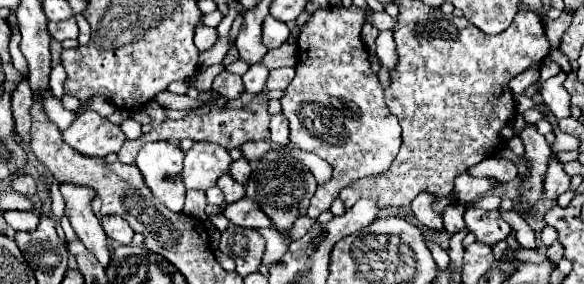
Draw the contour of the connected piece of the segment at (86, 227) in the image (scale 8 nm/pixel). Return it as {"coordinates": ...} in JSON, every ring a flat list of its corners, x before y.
{"coordinates":[[60,183,60,193,64,197,66,209,64,215,70,219,72,229,84,243,84,247,96,255,102,267,110,263,110,251,106,247,106,233,100,225,100,219,92,211,92,199,96,191,86,185]]}

